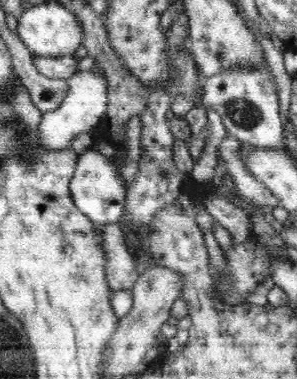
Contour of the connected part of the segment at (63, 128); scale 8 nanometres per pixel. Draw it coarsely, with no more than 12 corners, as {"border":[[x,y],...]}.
{"border":[[105,74],[68,78],[57,110],[43,112],[41,144],[70,148],[108,107]]}

